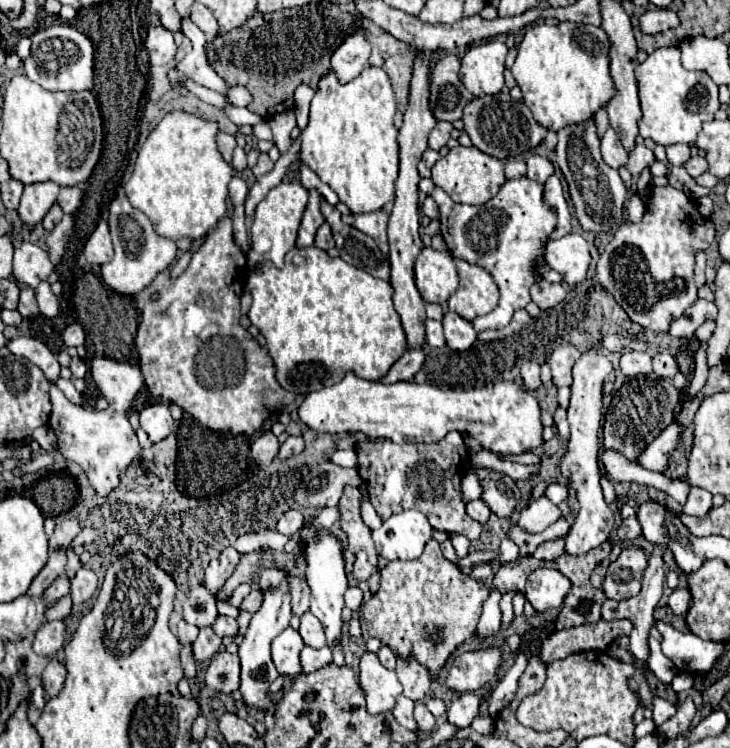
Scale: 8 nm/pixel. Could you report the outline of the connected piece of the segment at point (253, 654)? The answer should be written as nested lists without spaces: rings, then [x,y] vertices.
[[[280,586],[278,590],[268,590],[264,592],[264,602],[260,610],[252,616],[250,628],[246,632],[244,642],[240,644],[238,656],[242,664],[240,672],[240,692],[242,692],[242,702],[250,708],[256,710],[270,710],[274,706],[272,694],[270,694],[270,682],[278,678],[278,670],[274,668],[274,662],[270,658],[270,642],[288,628],[290,624],[290,598],[288,598],[288,586]]]

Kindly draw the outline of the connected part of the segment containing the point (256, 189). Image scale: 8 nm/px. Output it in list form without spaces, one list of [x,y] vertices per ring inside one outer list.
[[[296,138],[296,140],[292,142],[292,148],[290,148],[286,154],[282,154],[282,156],[278,158],[278,162],[274,164],[272,172],[268,172],[268,174],[264,174],[264,176],[260,176],[256,179],[255,183],[249,190],[249,195],[245,202],[246,216],[252,215],[257,204],[264,199],[264,196],[284,180],[284,176],[286,176],[286,168],[296,160],[298,150],[300,150],[300,138]]]

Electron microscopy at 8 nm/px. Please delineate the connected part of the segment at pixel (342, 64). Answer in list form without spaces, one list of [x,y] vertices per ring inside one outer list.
[[[362,30],[346,34],[342,44],[332,54],[332,70],[340,82],[354,80],[370,58],[370,42],[366,40]]]

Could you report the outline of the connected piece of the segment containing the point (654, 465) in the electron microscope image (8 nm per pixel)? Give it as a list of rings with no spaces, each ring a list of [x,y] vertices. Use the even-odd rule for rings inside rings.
[[[672,422],[652,444],[646,446],[644,454],[640,456],[640,466],[648,468],[652,472],[666,472],[670,456],[678,448],[682,430],[684,430],[682,424]]]

